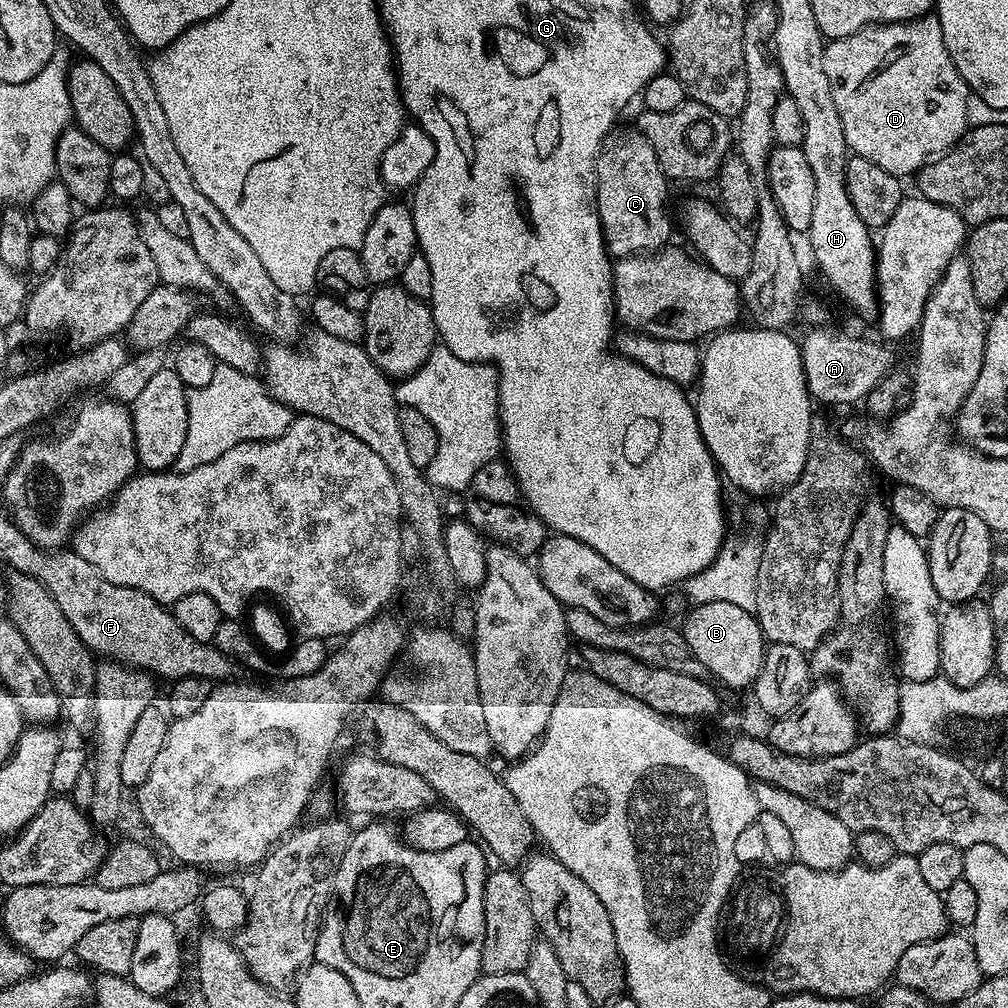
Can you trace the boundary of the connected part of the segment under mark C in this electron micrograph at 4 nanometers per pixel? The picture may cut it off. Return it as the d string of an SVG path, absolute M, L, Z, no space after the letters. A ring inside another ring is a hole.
M619 128L609 132L596 160L596 209L604 230L604 246L613 258L655 254L671 241L672 220L664 205L670 181L658 162L658 154L654 154L654 146L646 142L640 129Z

